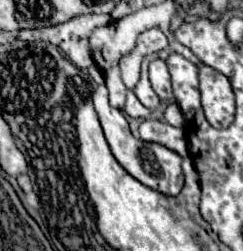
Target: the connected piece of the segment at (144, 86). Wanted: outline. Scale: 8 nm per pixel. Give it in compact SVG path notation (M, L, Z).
M147 56L147 58L143 60L143 70L141 70L141 78L139 78L137 86L135 86L135 94L137 94L137 98L139 98L139 102L141 102L143 106L147 106L147 108L157 108L157 106L159 106L159 98L157 98L155 90L151 88L151 82L149 82L149 78L147 78L147 66L149 66L151 58L153 58L153 56Z

